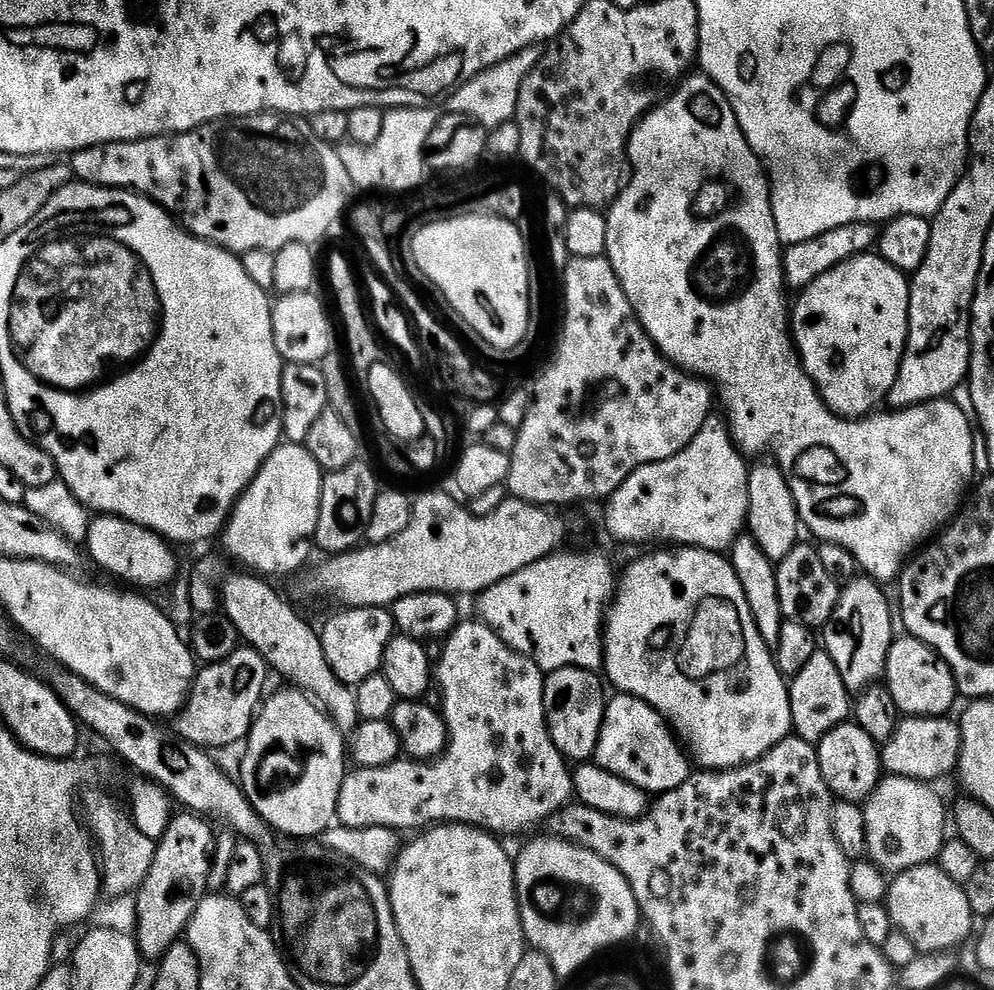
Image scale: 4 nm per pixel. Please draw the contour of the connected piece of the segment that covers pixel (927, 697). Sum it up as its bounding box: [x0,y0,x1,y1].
[886,635,958,717]

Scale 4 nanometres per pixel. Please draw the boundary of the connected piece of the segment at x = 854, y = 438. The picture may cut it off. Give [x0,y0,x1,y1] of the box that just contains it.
[606,74,977,582]

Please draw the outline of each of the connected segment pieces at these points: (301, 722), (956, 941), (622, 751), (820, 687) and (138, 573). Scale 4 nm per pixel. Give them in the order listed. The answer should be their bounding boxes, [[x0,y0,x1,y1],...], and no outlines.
[[238,686,346,838],[886,862,974,954],[595,694,690,794],[788,650,849,742],[86,515,176,589]]

